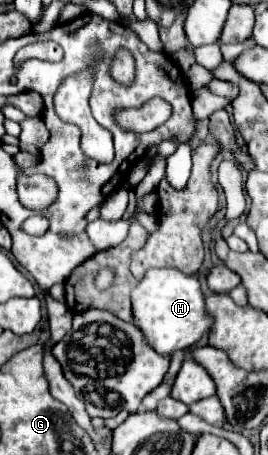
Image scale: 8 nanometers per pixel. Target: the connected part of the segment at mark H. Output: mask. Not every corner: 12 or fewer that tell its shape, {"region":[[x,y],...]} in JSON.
{"region":[[146,272],[134,324],[160,354],[194,346],[214,324],[196,276]]}

